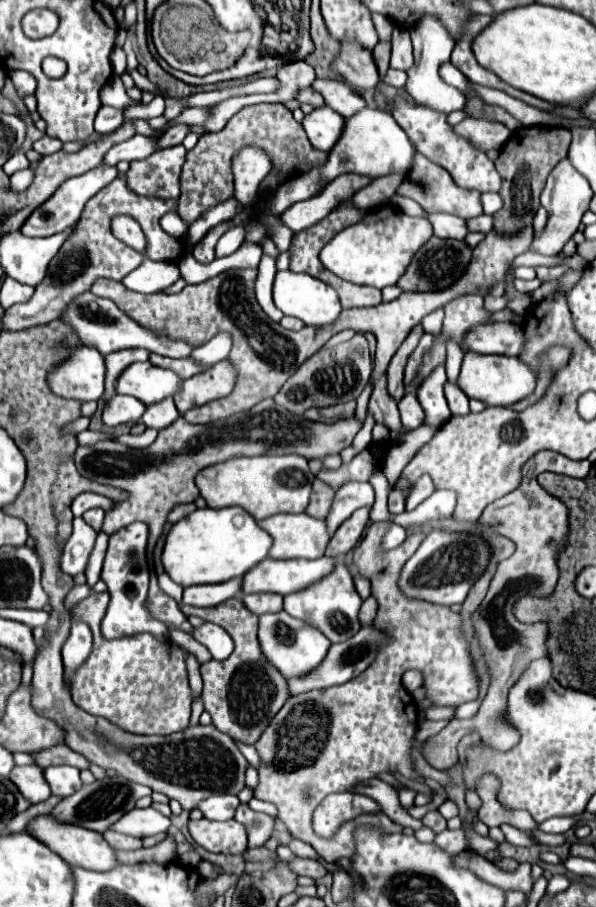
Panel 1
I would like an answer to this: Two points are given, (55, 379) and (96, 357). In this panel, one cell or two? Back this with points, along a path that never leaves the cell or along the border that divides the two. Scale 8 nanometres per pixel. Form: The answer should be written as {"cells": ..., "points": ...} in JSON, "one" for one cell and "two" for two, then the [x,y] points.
{"cells":"one","points":[[75,373]]}

